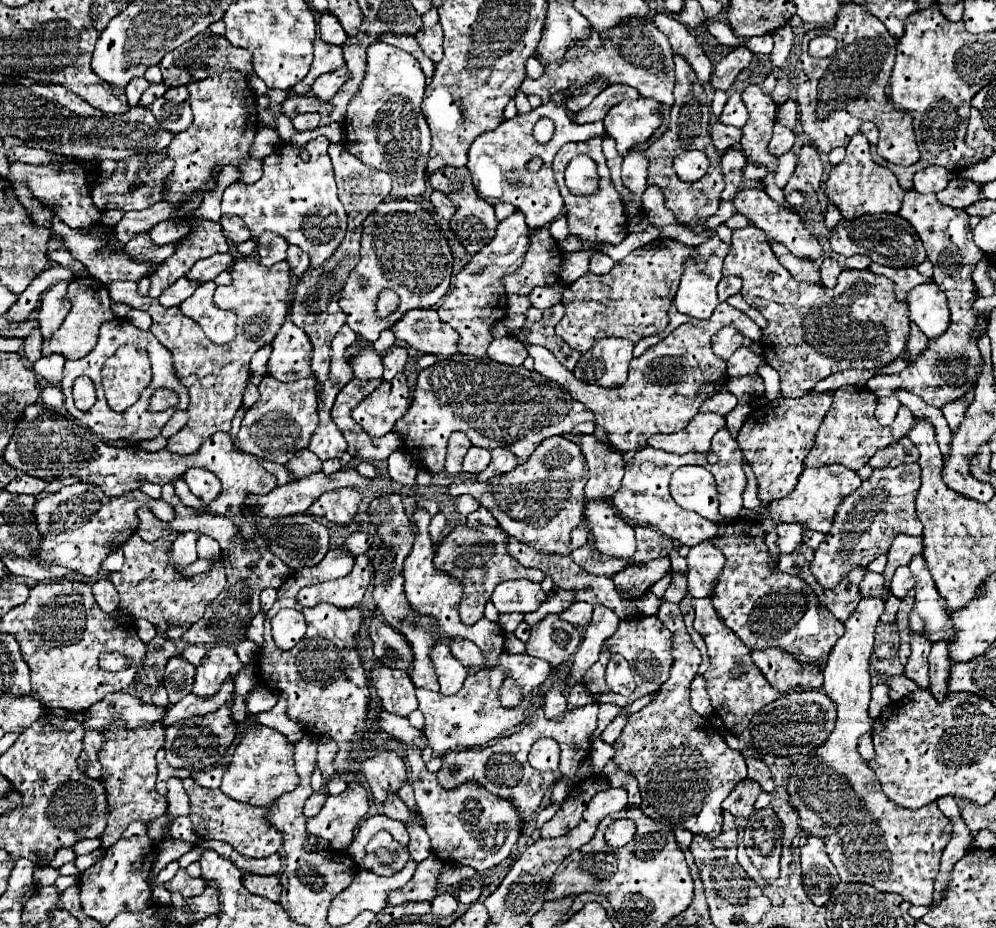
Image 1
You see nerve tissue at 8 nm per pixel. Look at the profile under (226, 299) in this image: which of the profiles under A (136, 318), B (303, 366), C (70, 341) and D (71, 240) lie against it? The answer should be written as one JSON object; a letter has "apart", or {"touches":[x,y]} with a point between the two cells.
{"A":{"touches":[147,312]},"B":{"touches":[279,329]},"C":{"touches":[109,293]},"D":{"touches":[122,280]}}

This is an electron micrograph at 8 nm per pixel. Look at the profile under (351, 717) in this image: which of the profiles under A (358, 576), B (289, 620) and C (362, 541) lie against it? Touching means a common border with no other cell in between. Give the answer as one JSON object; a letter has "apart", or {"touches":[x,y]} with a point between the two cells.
{"A":{"touches":[325,601]},"B":{"touches":[298,640]},"C":{"touches":[347,552]}}

